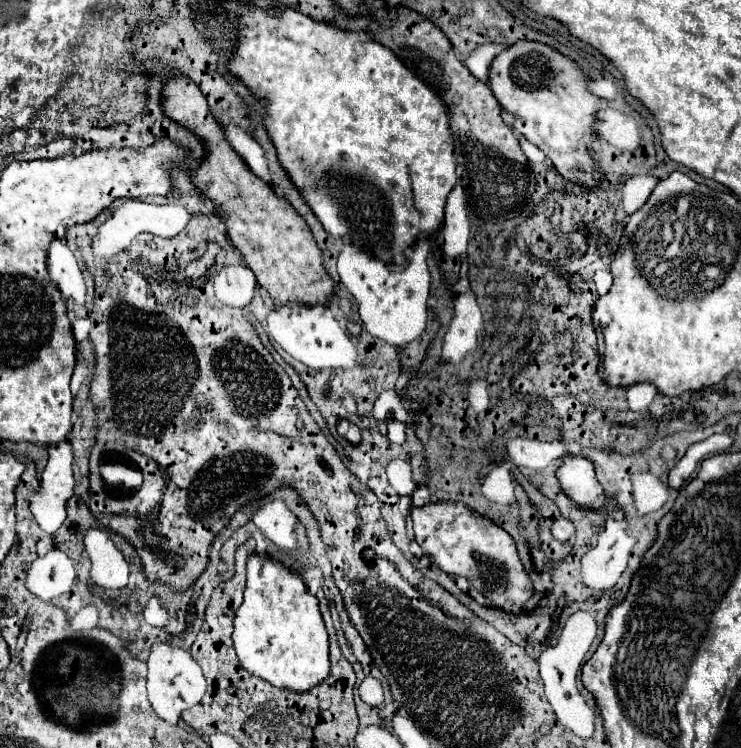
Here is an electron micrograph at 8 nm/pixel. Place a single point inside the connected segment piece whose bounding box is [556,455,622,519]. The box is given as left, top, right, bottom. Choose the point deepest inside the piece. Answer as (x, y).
(576, 475)

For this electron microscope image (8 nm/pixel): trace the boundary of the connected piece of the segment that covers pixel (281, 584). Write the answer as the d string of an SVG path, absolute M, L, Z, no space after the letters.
M248 555L244 601L234 617L234 649L240 665L274 687L306 691L330 675L328 633L320 605L308 593L302 573L272 555Z

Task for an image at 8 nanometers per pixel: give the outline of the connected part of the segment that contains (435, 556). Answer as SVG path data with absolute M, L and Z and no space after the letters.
M452 501L426 503L422 507L414 507L410 515L414 521L418 545L422 545L424 555L444 573L466 577L476 591L484 593L494 605L502 609L510 609L504 605L510 605L512 601L516 605L512 607L512 613L528 611L532 607L532 583L528 577L530 571L524 569L514 539L502 527L472 511L464 503Z

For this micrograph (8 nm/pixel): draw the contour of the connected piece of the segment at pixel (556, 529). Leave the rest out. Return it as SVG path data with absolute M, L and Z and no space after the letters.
M560 517L560 519L556 519L554 521L554 525L552 525L552 535L556 537L556 539L560 539L560 541L568 541L572 535L574 535L574 527L572 527L572 521L568 521L568 519L564 519L564 517Z

